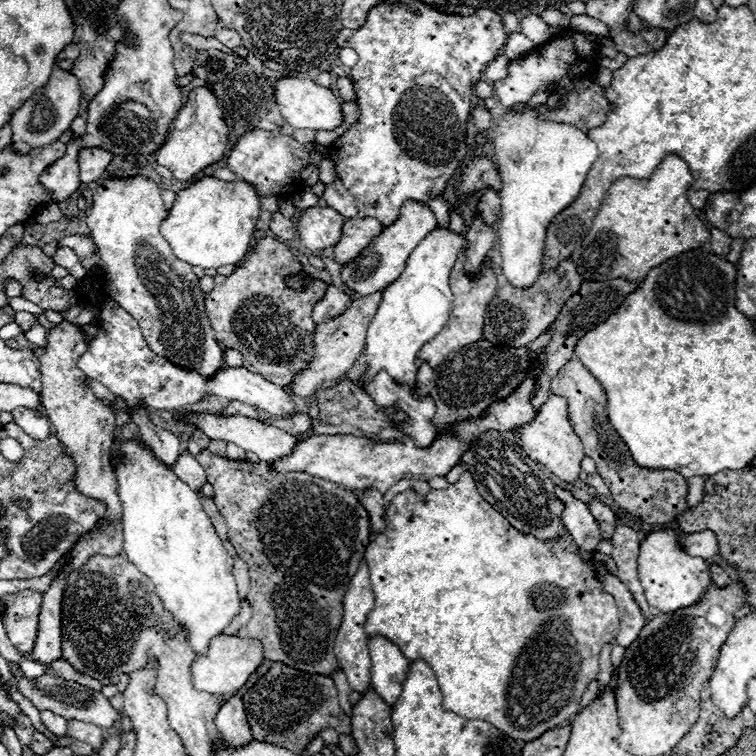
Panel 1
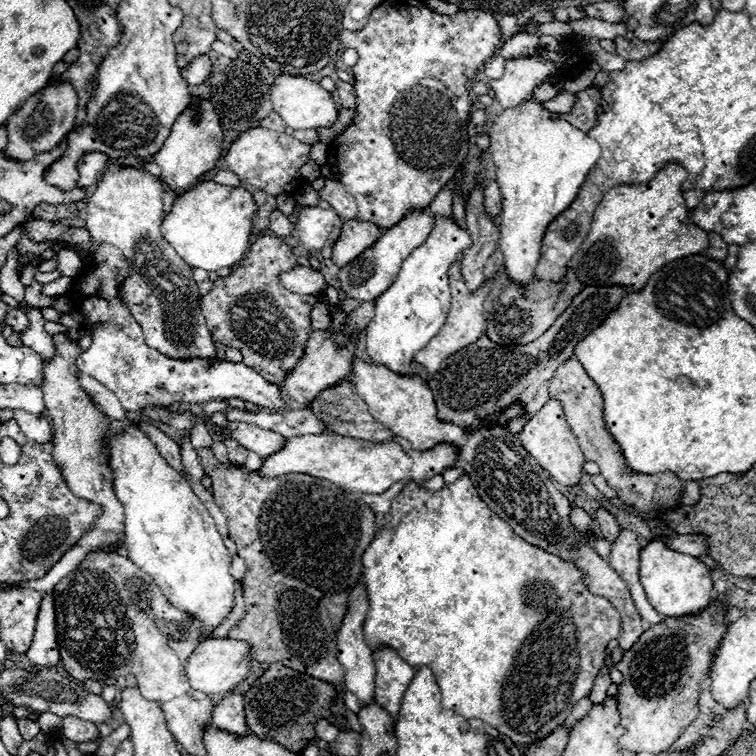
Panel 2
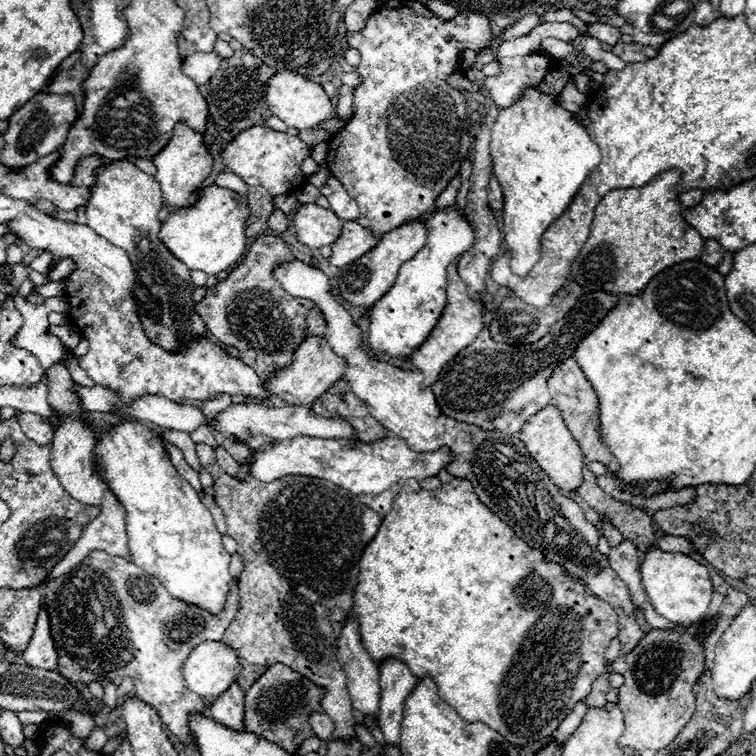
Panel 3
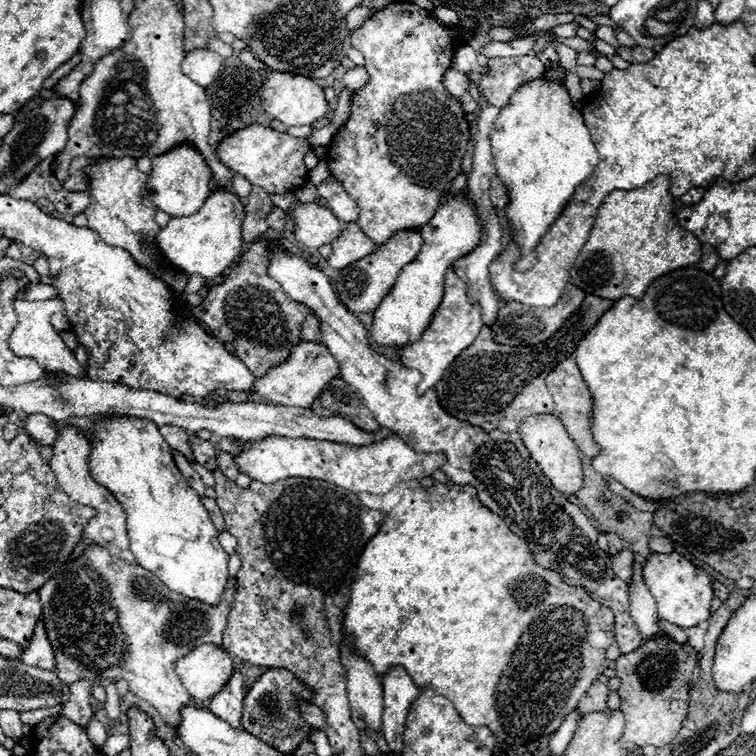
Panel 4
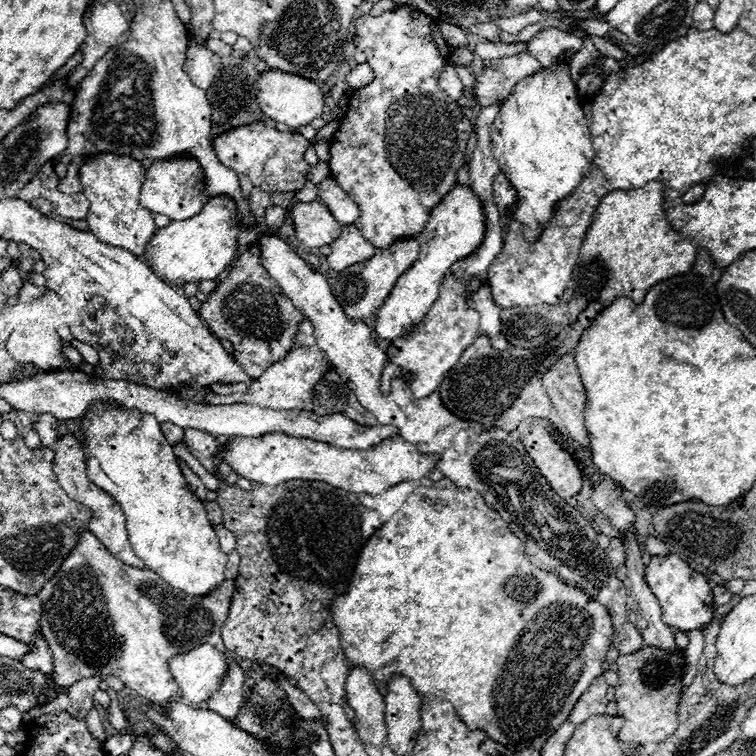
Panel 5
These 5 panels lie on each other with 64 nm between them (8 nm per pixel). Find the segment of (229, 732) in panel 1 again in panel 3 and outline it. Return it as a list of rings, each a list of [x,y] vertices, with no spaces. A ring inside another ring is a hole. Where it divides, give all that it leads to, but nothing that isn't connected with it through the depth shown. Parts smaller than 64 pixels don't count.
[[[234,682],[224,694],[220,694],[208,708],[208,716],[230,730],[244,732],[244,692]]]

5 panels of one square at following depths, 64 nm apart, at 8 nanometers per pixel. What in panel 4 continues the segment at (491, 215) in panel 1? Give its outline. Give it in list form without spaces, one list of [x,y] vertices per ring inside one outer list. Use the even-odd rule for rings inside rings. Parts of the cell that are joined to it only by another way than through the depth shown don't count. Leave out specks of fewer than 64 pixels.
[[[494,176],[490,180],[490,200],[496,208],[504,208],[508,204],[508,194],[506,194],[506,188],[502,184],[502,180],[498,176]]]

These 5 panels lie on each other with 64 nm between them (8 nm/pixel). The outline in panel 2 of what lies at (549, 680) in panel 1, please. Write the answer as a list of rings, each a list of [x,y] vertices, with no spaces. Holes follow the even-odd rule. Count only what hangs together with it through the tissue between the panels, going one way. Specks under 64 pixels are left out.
[[[464,474],[454,484],[446,484],[442,490],[436,490],[436,492],[424,490],[418,484],[410,482],[392,500],[390,512],[380,518],[378,532],[362,556],[362,566],[364,566],[362,572],[364,572],[364,582],[368,586],[368,598],[370,598],[370,608],[366,612],[366,620],[362,628],[366,644],[372,650],[380,644],[394,648],[412,668],[428,666],[434,672],[434,678],[440,686],[444,708],[454,710],[456,714],[464,718],[480,718],[488,722],[490,726],[494,726],[498,732],[506,734],[512,742],[532,744],[562,726],[562,722],[574,710],[576,702],[592,690],[594,678],[604,666],[604,650],[612,638],[618,638],[618,632],[620,632],[618,610],[612,606],[610,600],[606,600],[604,596],[592,594],[584,586],[584,580],[582,580],[584,574],[576,568],[576,564],[568,560],[560,560],[556,554],[544,552],[542,548],[536,548],[528,544],[524,538],[516,536],[510,524],[504,522],[498,514],[494,514],[488,508],[488,504],[484,504],[484,500],[480,500],[468,474]]]

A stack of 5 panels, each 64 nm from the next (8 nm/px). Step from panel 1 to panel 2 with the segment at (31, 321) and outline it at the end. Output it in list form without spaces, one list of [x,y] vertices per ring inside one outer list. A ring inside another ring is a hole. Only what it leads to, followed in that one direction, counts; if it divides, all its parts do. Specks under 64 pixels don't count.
[[[8,310],[8,314],[6,314],[6,324],[14,326],[16,332],[22,332],[22,328],[28,324],[28,318],[26,318],[26,314],[24,314],[22,310]]]

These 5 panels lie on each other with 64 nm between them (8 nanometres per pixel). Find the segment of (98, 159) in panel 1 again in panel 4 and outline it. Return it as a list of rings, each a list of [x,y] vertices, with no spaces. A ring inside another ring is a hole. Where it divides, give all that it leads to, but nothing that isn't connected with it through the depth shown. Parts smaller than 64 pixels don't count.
[[[76,158],[76,160],[72,160],[70,176],[68,176],[68,180],[62,182],[64,188],[68,188],[68,190],[84,190],[88,186],[88,182],[90,182],[88,174],[86,174],[86,168],[92,166],[92,164],[96,164],[96,160],[92,160],[92,158]]]

